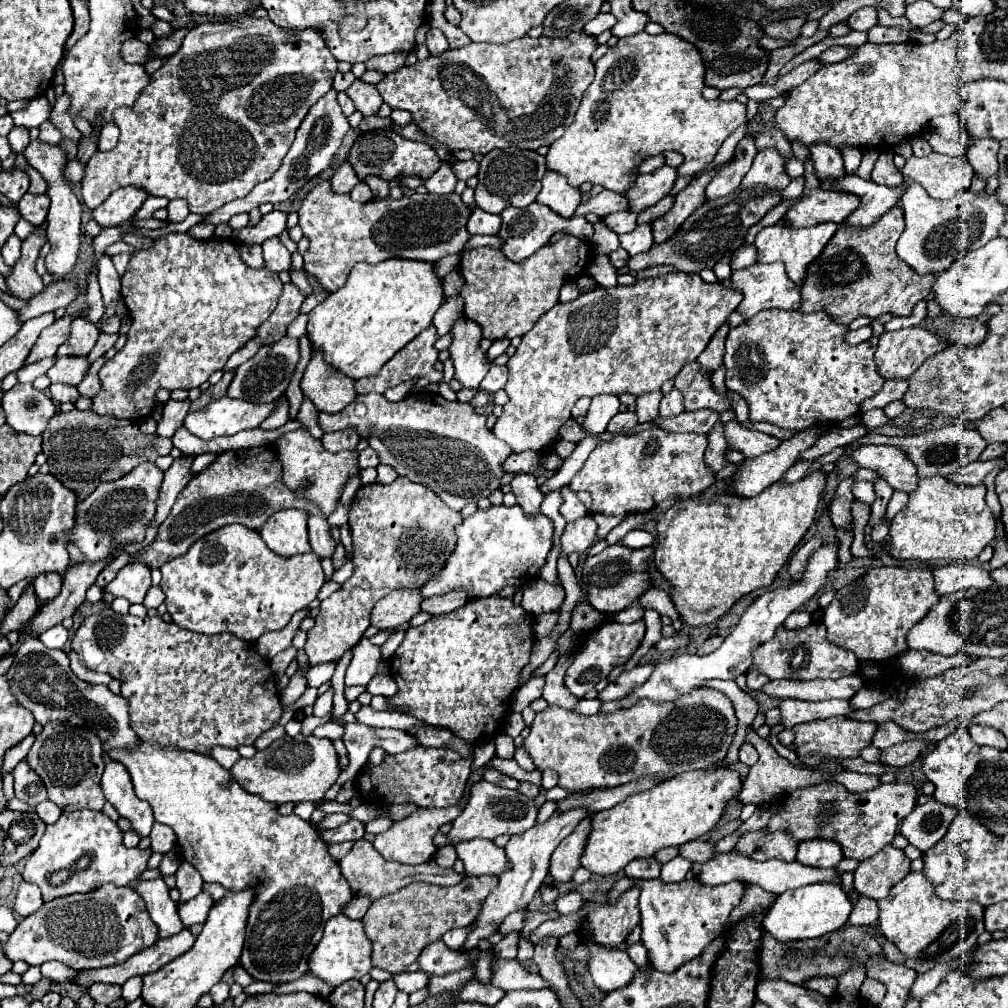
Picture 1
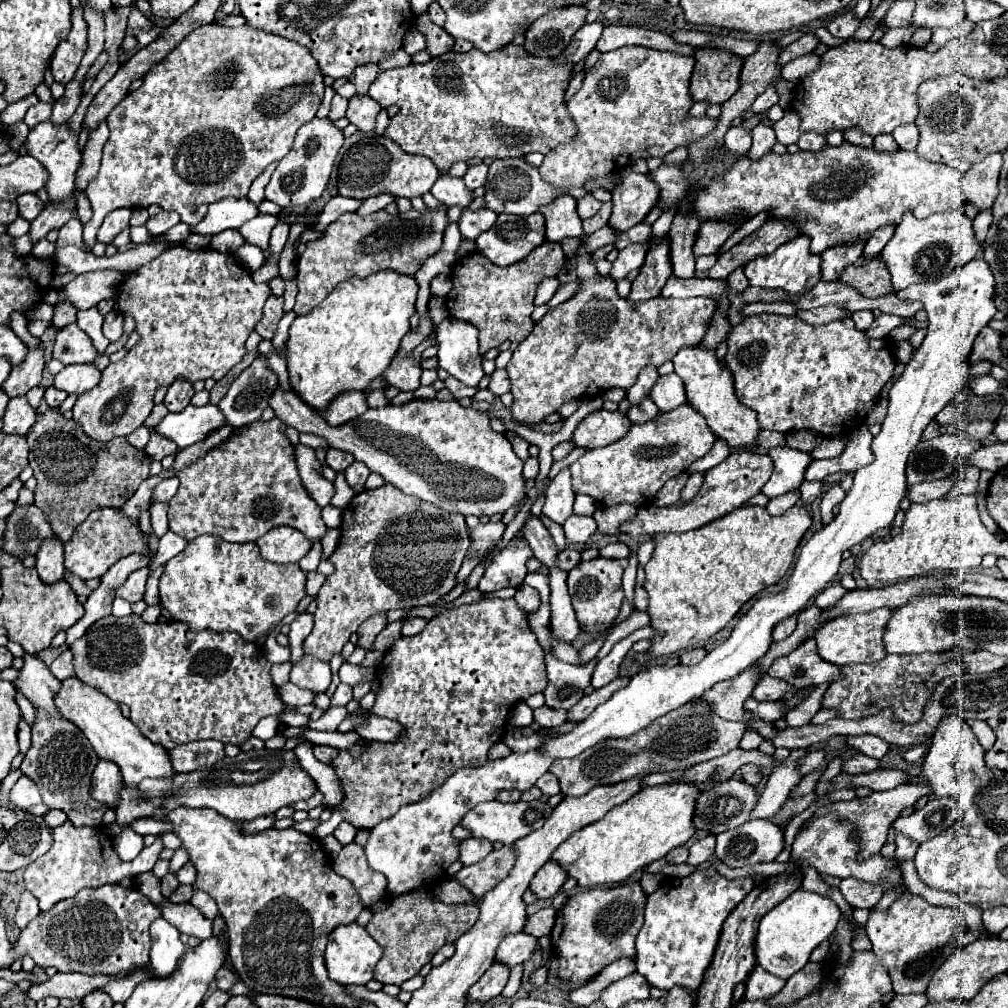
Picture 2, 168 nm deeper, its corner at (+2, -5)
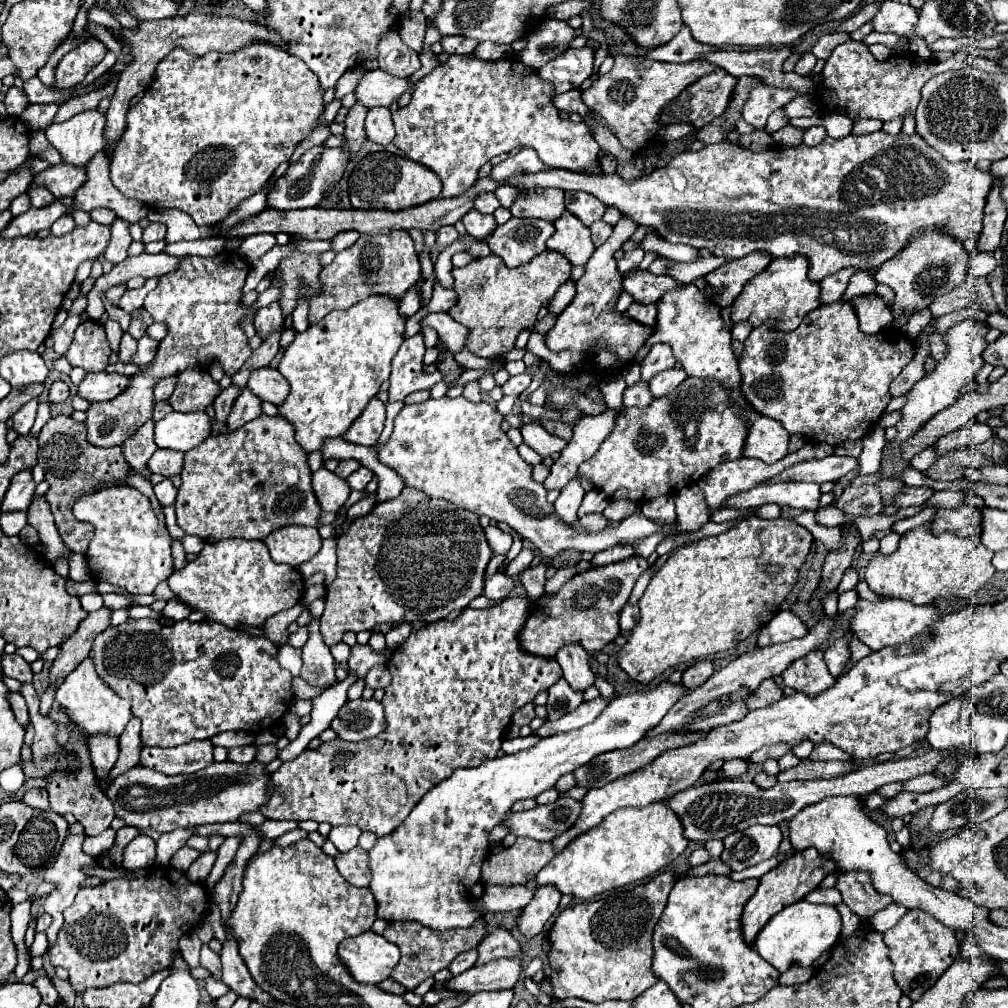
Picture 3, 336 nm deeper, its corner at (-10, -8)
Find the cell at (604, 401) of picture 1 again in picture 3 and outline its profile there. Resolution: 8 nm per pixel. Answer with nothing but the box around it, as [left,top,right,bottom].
[521,423,567,457]

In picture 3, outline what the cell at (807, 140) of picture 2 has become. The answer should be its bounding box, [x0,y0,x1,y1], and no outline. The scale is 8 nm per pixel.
[803,127,827,145]

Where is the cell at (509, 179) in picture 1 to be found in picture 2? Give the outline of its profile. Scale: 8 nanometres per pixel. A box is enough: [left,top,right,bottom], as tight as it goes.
[483,158,587,216]

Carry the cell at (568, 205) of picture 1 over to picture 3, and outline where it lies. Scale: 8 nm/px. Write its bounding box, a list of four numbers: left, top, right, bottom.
[547,211,595,265]

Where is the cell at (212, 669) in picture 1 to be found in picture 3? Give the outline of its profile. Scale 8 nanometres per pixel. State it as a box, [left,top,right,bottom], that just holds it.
[89,619,293,747]

